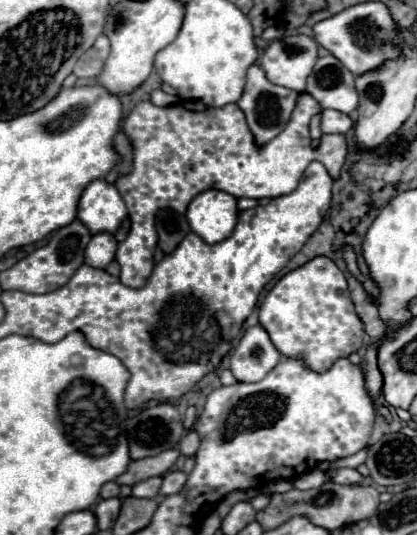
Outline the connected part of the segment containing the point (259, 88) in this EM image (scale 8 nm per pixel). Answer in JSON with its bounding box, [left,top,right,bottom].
[236,65,298,147]

